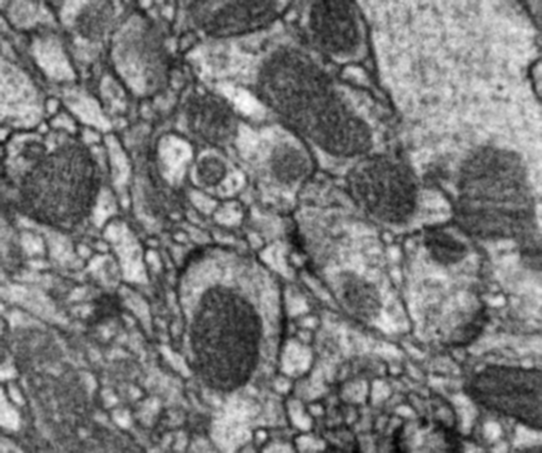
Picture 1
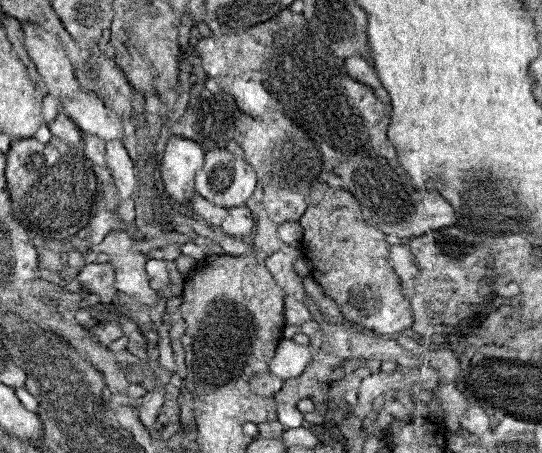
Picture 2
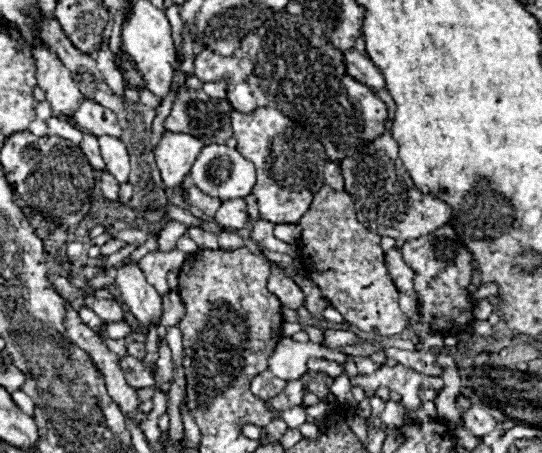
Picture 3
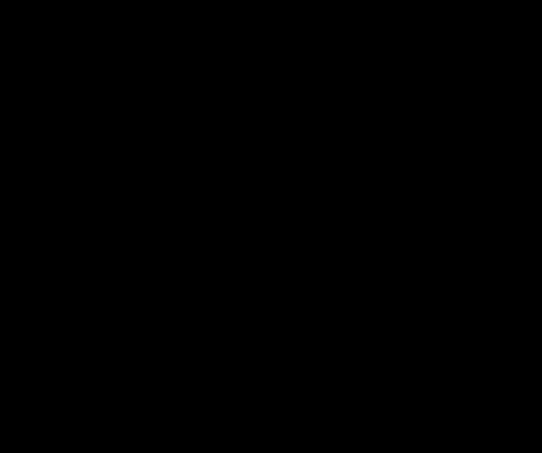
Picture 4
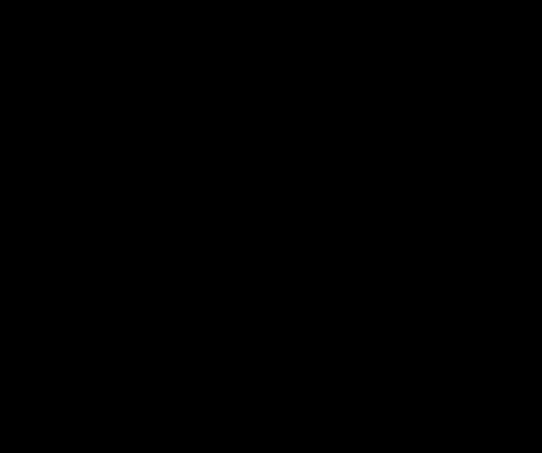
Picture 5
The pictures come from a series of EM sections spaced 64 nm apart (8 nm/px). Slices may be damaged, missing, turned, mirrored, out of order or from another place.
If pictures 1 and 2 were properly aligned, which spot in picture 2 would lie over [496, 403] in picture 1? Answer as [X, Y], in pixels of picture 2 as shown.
[485, 396]

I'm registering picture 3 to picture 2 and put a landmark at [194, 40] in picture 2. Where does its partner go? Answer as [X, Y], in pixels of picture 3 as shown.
[189, 48]

